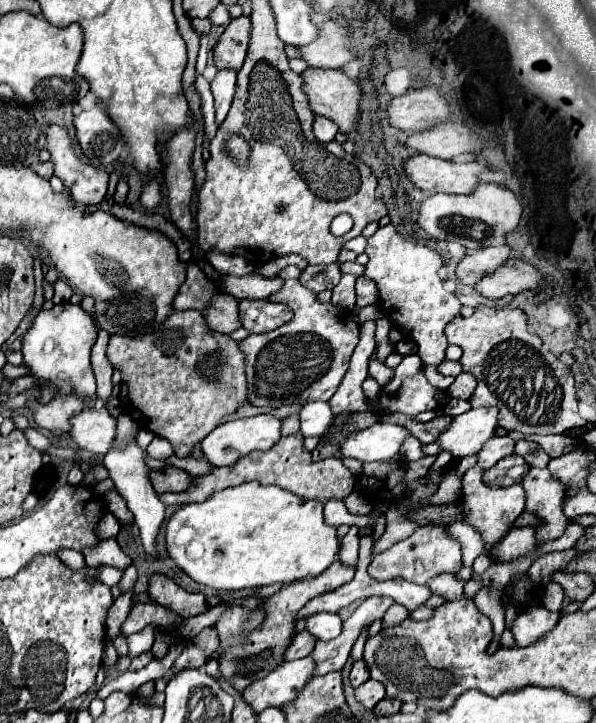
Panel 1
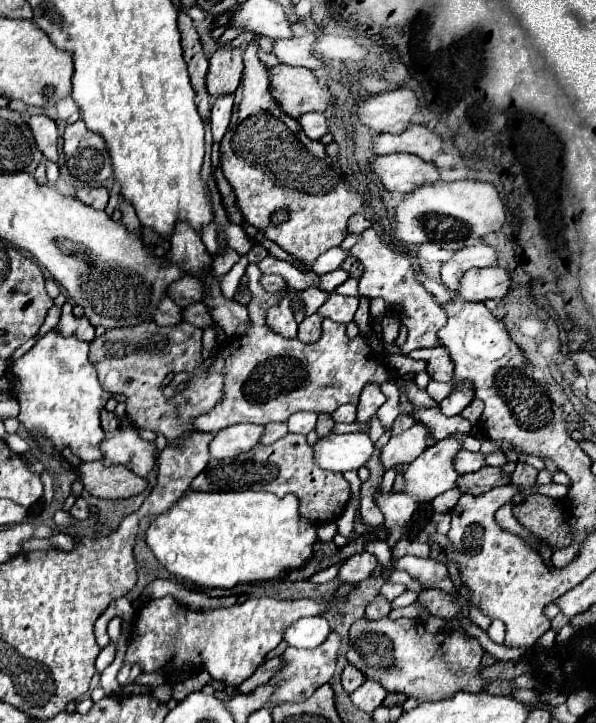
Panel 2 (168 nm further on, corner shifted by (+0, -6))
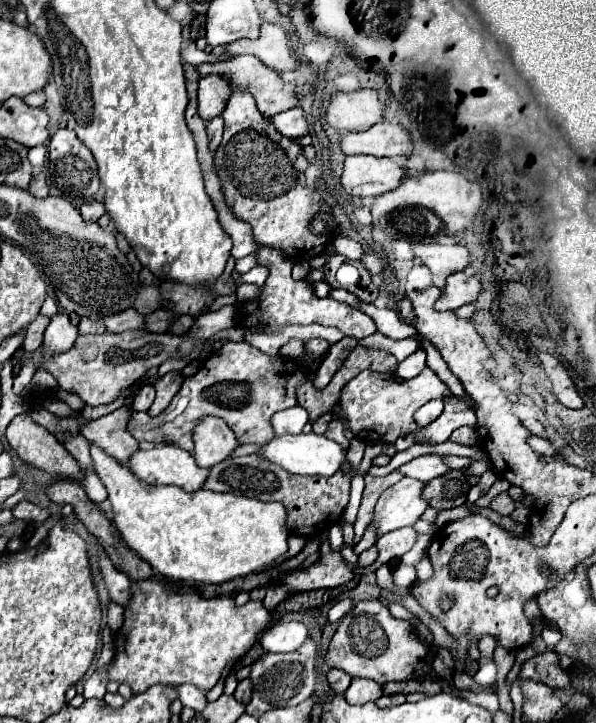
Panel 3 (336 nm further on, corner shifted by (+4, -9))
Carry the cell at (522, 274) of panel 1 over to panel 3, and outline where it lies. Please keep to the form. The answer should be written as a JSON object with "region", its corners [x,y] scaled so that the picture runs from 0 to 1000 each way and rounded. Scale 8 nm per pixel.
{"region":[[[775,375],[758,378],[748,386],[748,397],[735,411],[728,427],[732,430],[762,430],[789,416],[799,416],[805,405],[805,389],[799,383],[782,383]]]}

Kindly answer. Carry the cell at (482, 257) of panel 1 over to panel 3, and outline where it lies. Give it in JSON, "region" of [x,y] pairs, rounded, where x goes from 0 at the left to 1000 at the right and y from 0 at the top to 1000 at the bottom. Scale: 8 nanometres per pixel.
{"region":[[[718,336],[718,339],[695,339],[695,355],[715,367],[725,378],[728,394],[735,400],[748,391],[748,383],[762,375],[779,375],[789,367],[789,350],[775,339],[738,339],[738,336]]]}

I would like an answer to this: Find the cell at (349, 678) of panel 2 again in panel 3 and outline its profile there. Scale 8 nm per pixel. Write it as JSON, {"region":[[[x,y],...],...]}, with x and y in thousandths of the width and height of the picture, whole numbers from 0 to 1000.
{"region":[[[554,925],[554,928],[550,928],[550,947],[554,947],[554,953],[557,953],[560,959],[567,959],[567,961],[574,961],[574,959],[584,953],[587,942],[591,942],[591,936],[581,934],[577,928],[567,928],[567,925]]]}

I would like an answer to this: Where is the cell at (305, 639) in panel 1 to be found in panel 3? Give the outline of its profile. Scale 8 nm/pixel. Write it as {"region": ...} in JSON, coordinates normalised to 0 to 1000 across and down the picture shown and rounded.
{"region":[[[419,939],[403,942],[403,945],[399,945],[399,950],[396,950],[393,964],[413,975],[413,972],[419,970],[419,961],[423,961],[423,947],[419,947]]]}

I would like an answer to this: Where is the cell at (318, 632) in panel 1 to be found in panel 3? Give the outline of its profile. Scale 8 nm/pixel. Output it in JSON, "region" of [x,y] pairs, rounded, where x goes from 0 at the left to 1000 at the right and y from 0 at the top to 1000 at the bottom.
{"region":[[[466,859],[440,878],[436,892],[446,903],[487,903],[500,898],[500,892],[507,892],[513,884],[517,884],[517,870],[510,862]]]}

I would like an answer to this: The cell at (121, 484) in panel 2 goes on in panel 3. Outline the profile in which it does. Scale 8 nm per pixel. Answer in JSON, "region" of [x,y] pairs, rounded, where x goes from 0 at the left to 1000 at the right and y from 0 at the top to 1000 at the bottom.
{"region":[[[34,571],[17,582],[10,604],[30,632],[54,646],[74,649],[84,657],[138,665],[138,654],[124,632],[111,627],[107,615],[81,593],[57,585],[47,571]]]}

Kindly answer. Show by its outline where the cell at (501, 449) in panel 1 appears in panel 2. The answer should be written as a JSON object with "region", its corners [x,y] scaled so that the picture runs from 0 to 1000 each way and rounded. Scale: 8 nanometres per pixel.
{"region":[[[775,622],[775,625],[768,625],[765,645],[768,645],[768,653],[772,656],[799,653],[809,645],[815,645],[815,628],[812,625],[785,625],[785,622]]]}

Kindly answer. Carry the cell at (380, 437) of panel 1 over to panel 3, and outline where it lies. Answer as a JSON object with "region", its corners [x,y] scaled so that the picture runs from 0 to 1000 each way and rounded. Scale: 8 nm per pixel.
{"region":[[[500,599],[500,602],[473,602],[473,604],[460,604],[453,613],[440,615],[433,621],[433,629],[460,643],[470,643],[473,649],[480,649],[490,657],[560,657],[577,640],[581,640],[581,624],[554,610],[544,602],[530,602],[530,599]]]}

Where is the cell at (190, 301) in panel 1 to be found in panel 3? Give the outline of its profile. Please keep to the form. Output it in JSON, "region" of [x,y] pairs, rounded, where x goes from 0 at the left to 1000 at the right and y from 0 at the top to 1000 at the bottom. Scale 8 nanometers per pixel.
{"region":[[[208,427],[205,433],[195,433],[188,438],[174,438],[171,447],[178,450],[181,461],[205,461],[205,458],[218,458],[218,455],[238,455],[242,436],[225,433],[225,427]]]}

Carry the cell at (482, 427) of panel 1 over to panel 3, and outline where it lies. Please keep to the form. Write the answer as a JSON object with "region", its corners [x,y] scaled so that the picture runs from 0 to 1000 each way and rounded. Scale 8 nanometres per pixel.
{"region":[[[678,660],[654,676],[648,676],[628,707],[628,723],[631,723],[631,743],[641,743],[651,734],[674,732],[685,726],[695,726],[711,704],[718,701],[715,693],[708,693],[705,665],[688,665],[688,660]]]}

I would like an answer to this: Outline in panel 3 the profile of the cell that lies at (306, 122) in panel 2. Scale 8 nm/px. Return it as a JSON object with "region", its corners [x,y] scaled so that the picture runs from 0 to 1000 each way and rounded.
{"region":[[[490,148],[483,154],[456,159],[453,167],[466,184],[473,184],[477,189],[487,189],[487,192],[497,192],[497,189],[507,189],[517,184],[517,167],[510,165],[510,156],[503,148]]]}

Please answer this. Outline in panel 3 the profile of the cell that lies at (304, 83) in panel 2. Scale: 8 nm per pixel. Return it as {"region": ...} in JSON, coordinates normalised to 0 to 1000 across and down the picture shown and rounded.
{"region":[[[399,76],[393,82],[383,82],[383,84],[362,84],[362,87],[339,87],[332,90],[332,101],[336,107],[346,107],[346,104],[369,104],[379,109],[379,115],[393,123],[403,123],[403,126],[416,126],[419,131],[426,131],[430,137],[430,148],[433,154],[443,159],[443,162],[456,162],[463,156],[473,156],[477,151],[490,151],[500,140],[497,134],[490,131],[480,131],[477,129],[477,112],[470,109],[470,104],[456,95],[446,95],[446,90],[440,90],[430,79],[423,76]]]}

